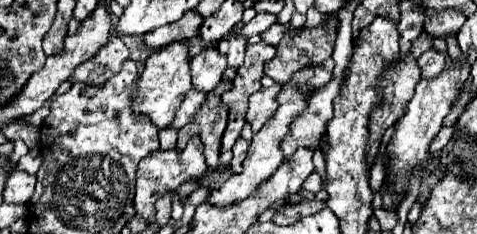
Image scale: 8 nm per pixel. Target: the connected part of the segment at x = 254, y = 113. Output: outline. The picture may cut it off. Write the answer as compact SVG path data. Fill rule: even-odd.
M276 83L270 89L260 89L258 93L254 93L250 97L250 107L246 113L246 121L252 125L252 131L258 133L262 129L262 123L266 123L266 119L270 119L274 107L278 107L274 103L274 95L278 95L280 85Z

